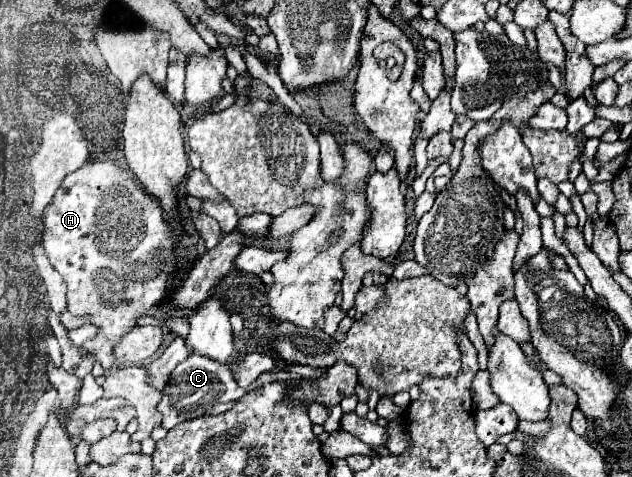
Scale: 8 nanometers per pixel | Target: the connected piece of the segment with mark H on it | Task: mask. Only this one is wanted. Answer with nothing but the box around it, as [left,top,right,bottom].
[43,160,179,370]

